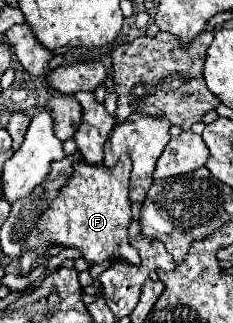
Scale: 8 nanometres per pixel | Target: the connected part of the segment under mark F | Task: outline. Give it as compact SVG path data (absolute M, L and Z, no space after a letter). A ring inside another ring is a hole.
M121 155L119 163L115 167L91 167L87 165L83 159L79 159L77 163L73 163L73 175L69 177L69 183L65 183L65 187L61 187L59 195L53 199L53 203L45 209L45 213L39 217L37 225L29 231L29 237L23 241L21 245L21 275L29 275L29 271L35 265L35 259L45 255L49 245L59 243L65 247L77 247L81 249L83 257L95 265L101 263L105 259L115 261L115 259L127 259L129 263L139 263L139 255L137 249L131 245L129 241L129 223L131 223L131 199L129 199L129 173L131 173L131 163L129 163L129 155Z

